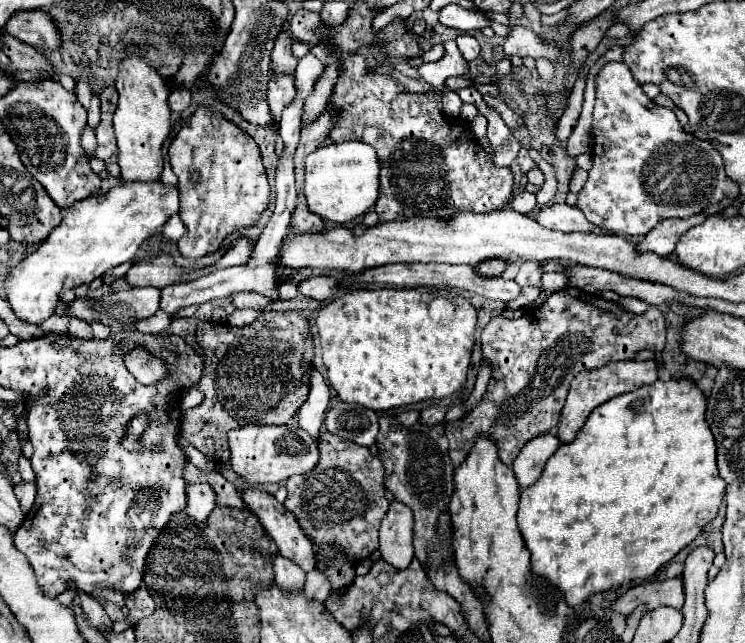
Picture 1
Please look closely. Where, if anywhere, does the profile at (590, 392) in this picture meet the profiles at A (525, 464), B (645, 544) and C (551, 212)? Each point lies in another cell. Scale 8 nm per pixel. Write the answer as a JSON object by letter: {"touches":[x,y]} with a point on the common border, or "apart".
{"A":{"touches":[557,437]},"B":{"touches":[605,402]},"C":"apart"}

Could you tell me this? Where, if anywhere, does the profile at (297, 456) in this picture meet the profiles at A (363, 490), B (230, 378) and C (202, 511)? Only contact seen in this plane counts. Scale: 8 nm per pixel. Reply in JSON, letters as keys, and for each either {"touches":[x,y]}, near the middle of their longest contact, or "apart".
{"A":{"touches":[311,468]},"B":{"touches":[243,426]},"C":"apart"}

